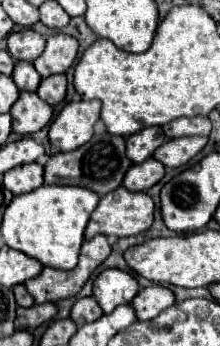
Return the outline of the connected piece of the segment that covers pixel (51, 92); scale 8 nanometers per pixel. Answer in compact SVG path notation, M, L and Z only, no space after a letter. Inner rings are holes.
M56 74L56 76L42 78L40 88L38 88L38 96L44 102L48 102L50 106L60 104L66 98L66 76L64 74Z

